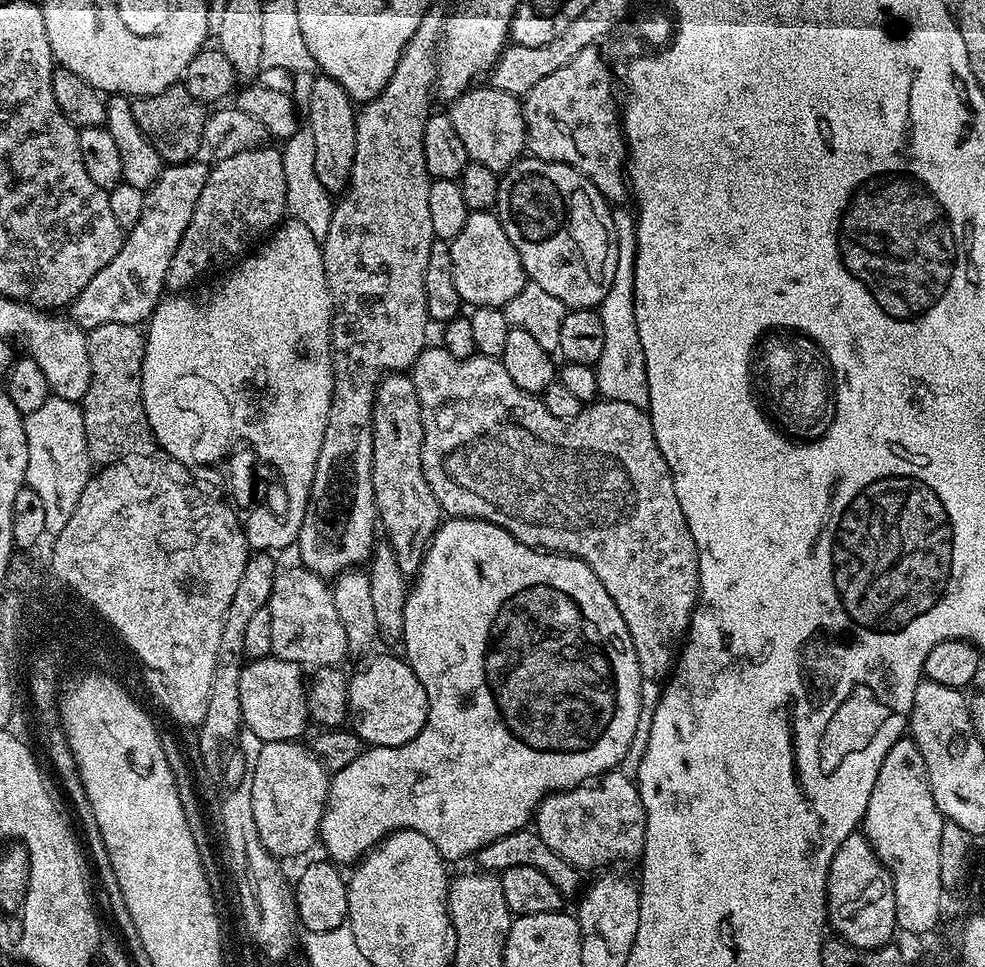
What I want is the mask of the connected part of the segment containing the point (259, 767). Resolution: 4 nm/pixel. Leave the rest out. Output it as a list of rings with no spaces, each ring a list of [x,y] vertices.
[[[283,740],[282,742],[263,743],[261,752],[254,757],[251,765],[254,772],[253,812],[254,823],[262,846],[275,858],[300,856],[315,845],[320,833],[320,819],[324,813],[324,803],[328,800],[330,774],[322,762],[303,743]]]

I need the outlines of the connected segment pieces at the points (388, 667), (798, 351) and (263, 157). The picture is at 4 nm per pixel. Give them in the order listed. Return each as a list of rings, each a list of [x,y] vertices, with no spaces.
[[[376,656],[348,681],[348,715],[351,731],[373,748],[401,748],[426,726],[428,695],[408,661],[396,656]]]
[[[795,330],[773,331],[767,338],[761,339],[755,349],[750,380],[763,411],[771,417],[779,431],[800,442],[819,440],[827,434],[836,413],[836,393],[832,369],[817,341]]]
[[[268,147],[247,148],[234,154],[234,158],[211,165],[206,186],[202,186],[202,194],[198,194],[198,206],[194,206],[190,226],[186,226],[186,234],[182,234],[178,250],[174,250],[168,271],[169,289],[191,289],[188,287],[203,272],[231,265],[280,227],[288,211],[286,174],[281,149]]]

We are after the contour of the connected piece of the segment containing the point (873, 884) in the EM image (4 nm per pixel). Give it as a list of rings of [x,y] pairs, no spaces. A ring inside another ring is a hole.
[[[863,831],[852,832],[830,862],[827,923],[854,948],[882,948],[891,945],[892,935],[897,935],[892,879]]]

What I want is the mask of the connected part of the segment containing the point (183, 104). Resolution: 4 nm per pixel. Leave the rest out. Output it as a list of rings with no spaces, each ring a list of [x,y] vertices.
[[[183,83],[172,84],[153,96],[135,97],[132,100],[132,109],[138,130],[146,136],[150,146],[158,150],[165,165],[187,164],[188,161],[200,156],[206,108],[194,98],[190,98],[190,92],[184,88]]]

